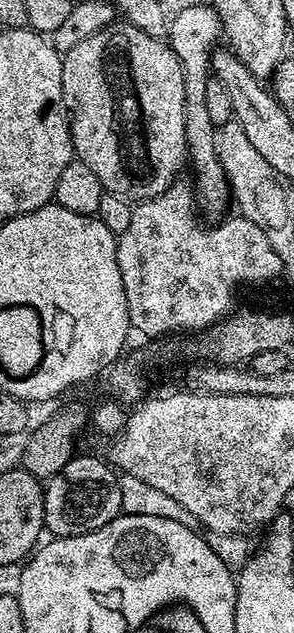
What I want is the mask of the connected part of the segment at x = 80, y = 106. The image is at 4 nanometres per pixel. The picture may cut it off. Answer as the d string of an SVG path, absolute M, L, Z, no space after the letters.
M114 25L104 27L99 33L87 37L87 41L79 41L75 49L64 52L61 56L61 68L63 69L63 97L65 109L69 121L69 132L73 138L73 154L95 177L99 177L101 186L110 195L121 195L130 201L140 201L159 197L178 178L181 171L181 162L187 159L185 145L185 126L183 125L183 69L179 65L179 57L169 48L165 39L156 39L143 33L139 28L130 25Z

